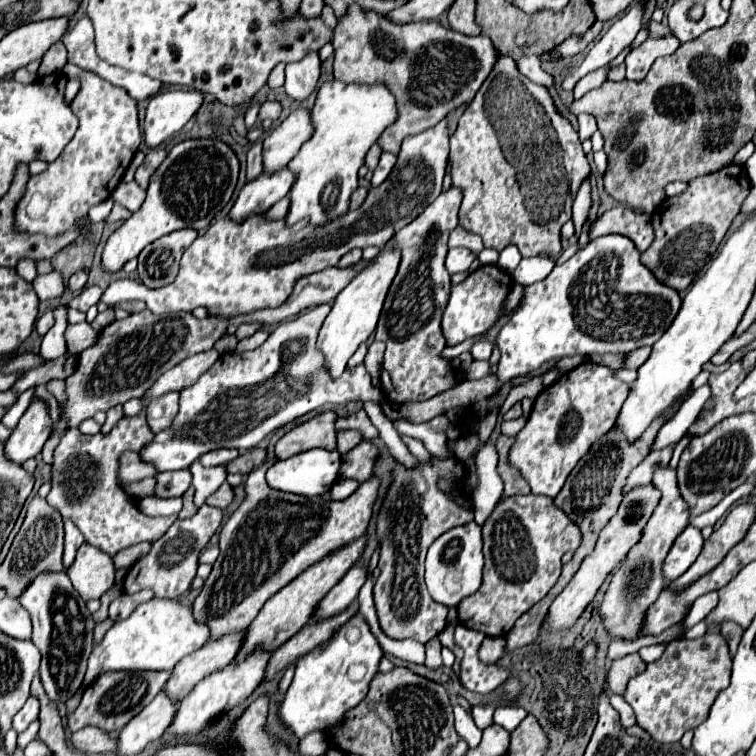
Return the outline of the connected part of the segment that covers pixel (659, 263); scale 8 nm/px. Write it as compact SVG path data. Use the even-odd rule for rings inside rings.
M726 166L720 172L690 180L686 192L666 198L658 208L654 216L656 238L640 256L640 262L650 268L658 282L674 288L676 292L684 292L696 274L712 260L748 192L750 182L744 166Z

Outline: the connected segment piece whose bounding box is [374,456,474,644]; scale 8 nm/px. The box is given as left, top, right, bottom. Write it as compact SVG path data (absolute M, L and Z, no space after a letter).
M454 456L448 460L432 458L428 464L420 464L416 470L406 470L402 464L394 468L394 484L388 490L384 506L378 516L380 538L380 576L374 586L374 606L382 632L388 638L404 640L414 638L422 644L436 638L444 626L448 608L436 604L424 584L424 556L428 546L448 532L450 528L464 526L474 520L474 514L460 508L448 494L438 490L438 478L462 480L464 466Z

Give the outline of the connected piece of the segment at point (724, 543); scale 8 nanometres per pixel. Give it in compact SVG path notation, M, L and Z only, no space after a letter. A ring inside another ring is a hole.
M744 504L744 506L734 506L734 510L730 510L726 522L720 526L720 530L714 530L712 536L704 542L704 550L698 556L698 560L692 564L692 568L688 568L688 572L684 572L684 576L676 578L670 584L670 590L680 590L686 588L690 584L690 580L694 580L696 576L702 576L704 572L710 572L714 568L716 562L720 562L730 548L736 546L736 542L740 542L744 538L746 528L752 524L754 520L754 506Z

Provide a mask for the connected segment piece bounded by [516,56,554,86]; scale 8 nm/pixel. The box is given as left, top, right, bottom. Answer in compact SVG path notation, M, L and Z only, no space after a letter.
M524 56L524 58L516 60L516 68L518 68L520 74L524 74L526 78L530 78L536 84L542 84L542 86L552 86L554 84L552 76L546 74L540 68L540 58L538 56Z

